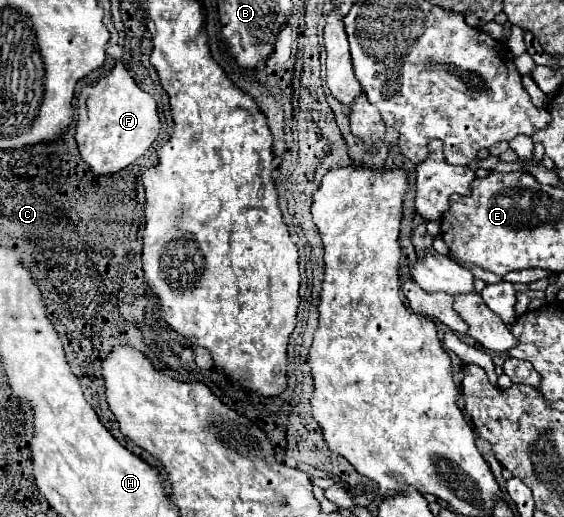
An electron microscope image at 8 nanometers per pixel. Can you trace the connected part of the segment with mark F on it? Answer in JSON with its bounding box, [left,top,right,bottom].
[77,64,159,176]

